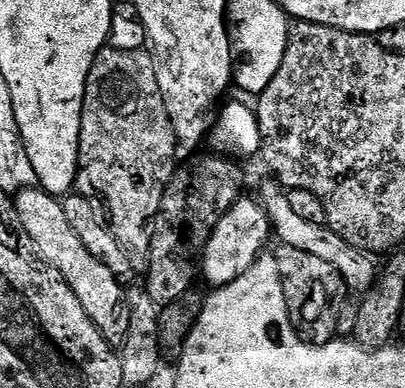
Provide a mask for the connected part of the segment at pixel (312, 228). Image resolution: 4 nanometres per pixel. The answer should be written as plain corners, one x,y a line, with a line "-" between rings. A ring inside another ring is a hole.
269,180
261,188
258,198
264,211
268,214
268,221
272,223
275,237
280,237
279,241
283,245
298,248
302,252
316,254
322,260
326,260
326,264
333,266
344,277
344,283
347,284
349,291
361,290
361,292
367,292
372,289
378,277
377,259
373,255
354,248
354,244
342,240
342,236
338,236
338,232
334,232
329,225
319,226
318,224
310,224
307,220
301,220
290,209
290,200
287,193
275,181

